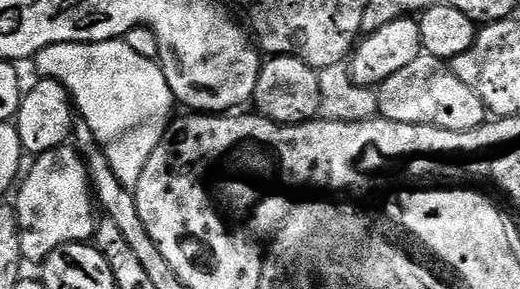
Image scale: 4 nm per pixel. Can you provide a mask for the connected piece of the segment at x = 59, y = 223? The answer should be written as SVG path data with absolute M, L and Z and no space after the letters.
M74 146L50 149L35 155L32 162L34 165L25 169L16 188L16 215L23 261L41 262L60 246L80 244L93 237L96 231L96 201L85 162Z

